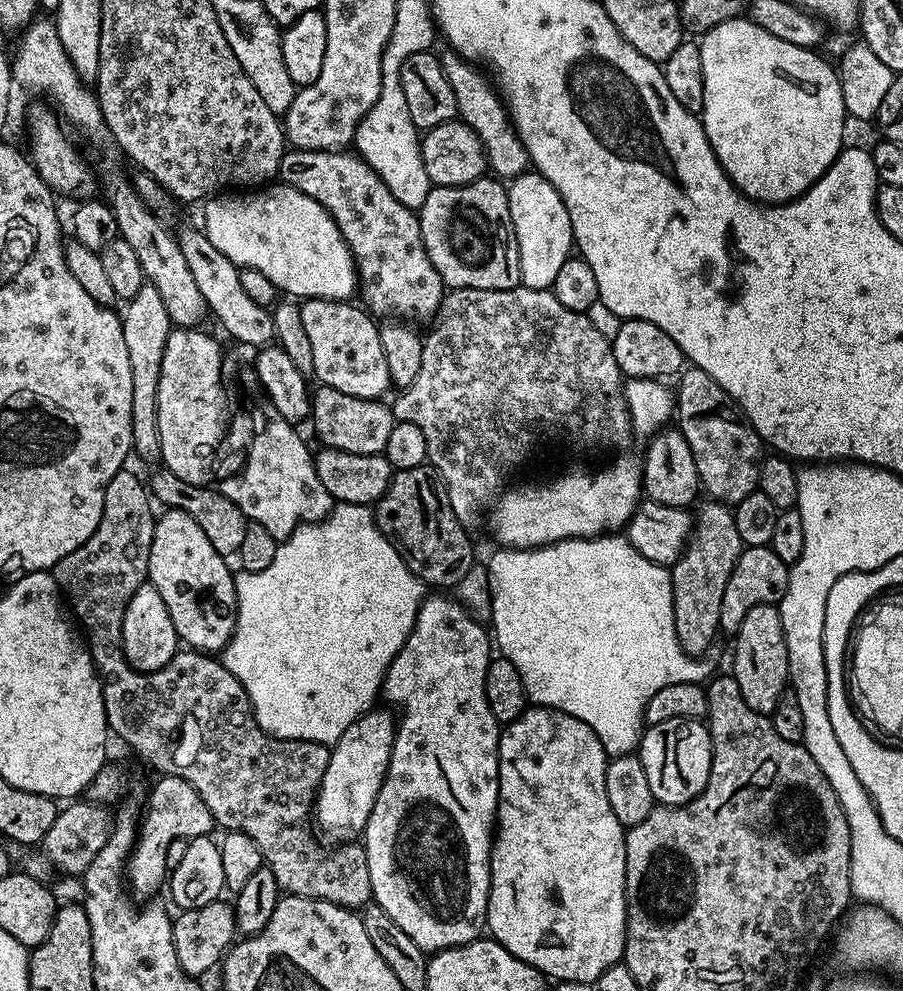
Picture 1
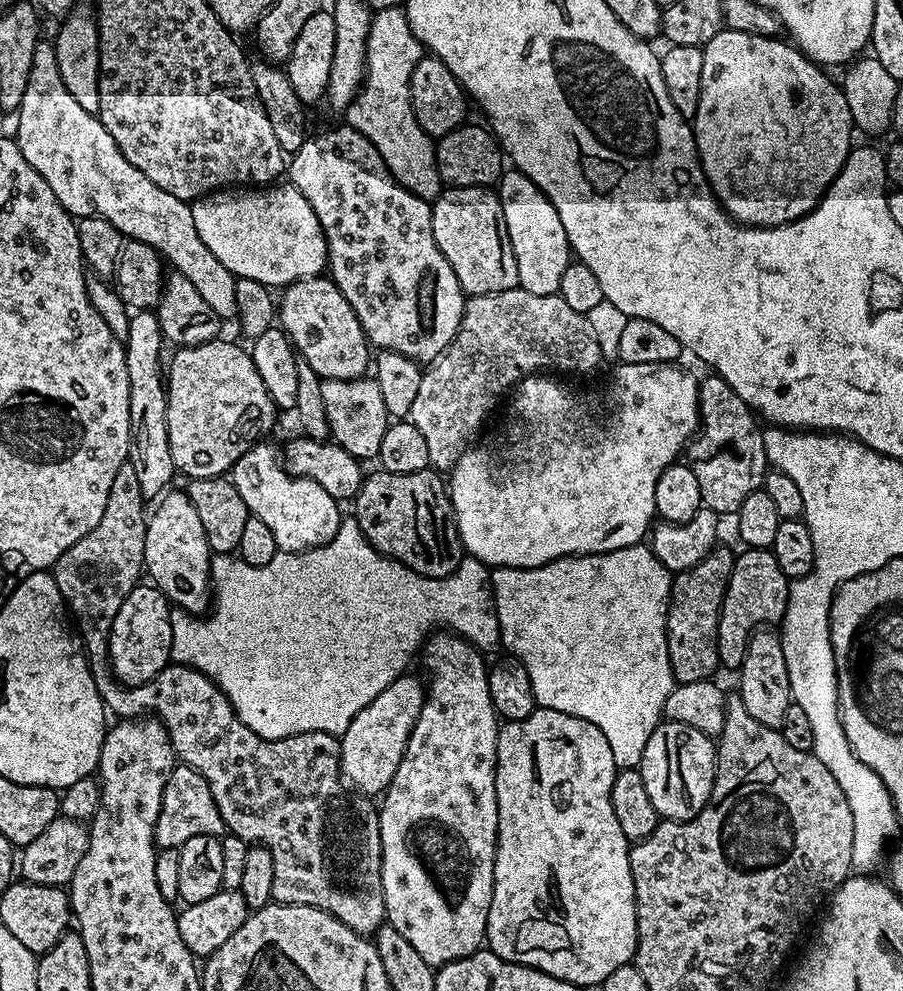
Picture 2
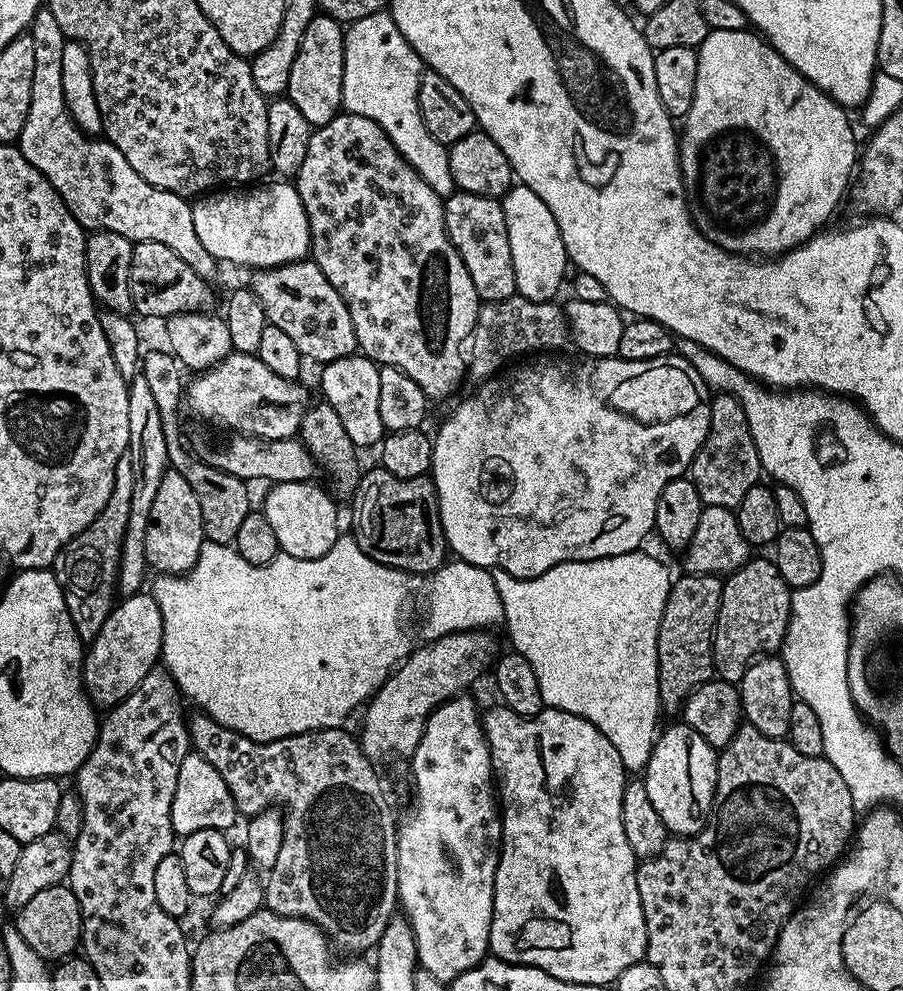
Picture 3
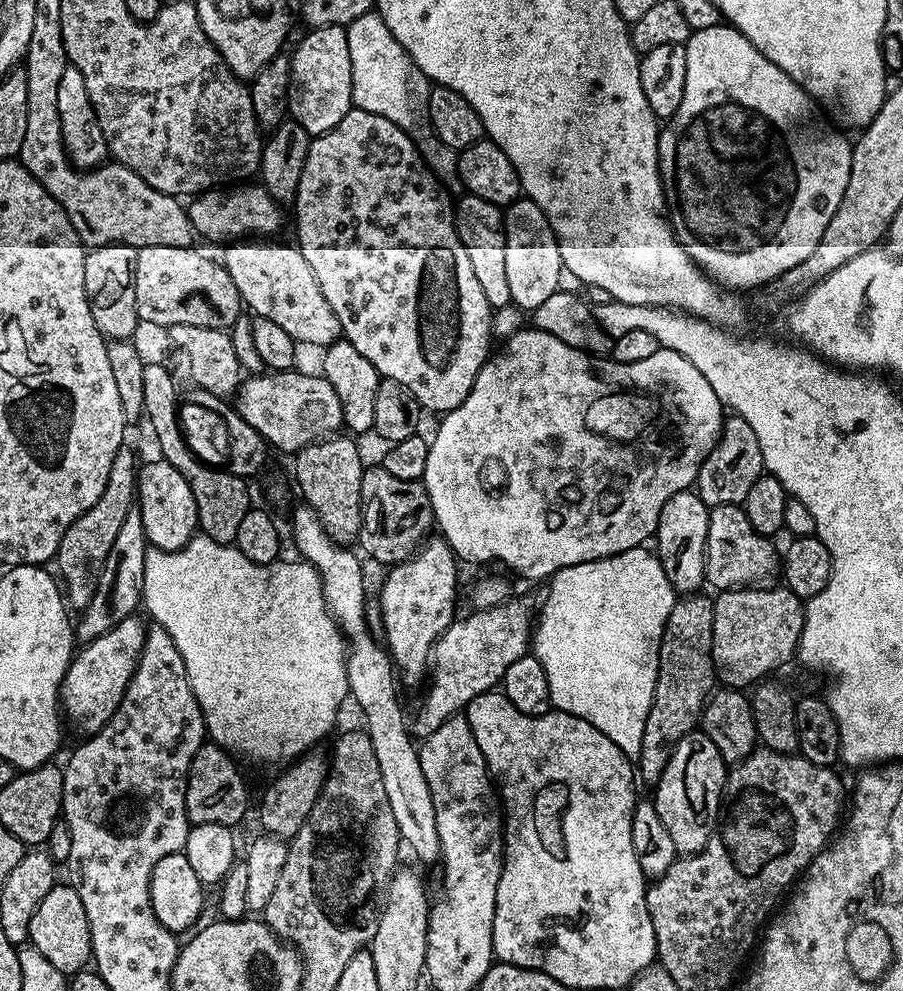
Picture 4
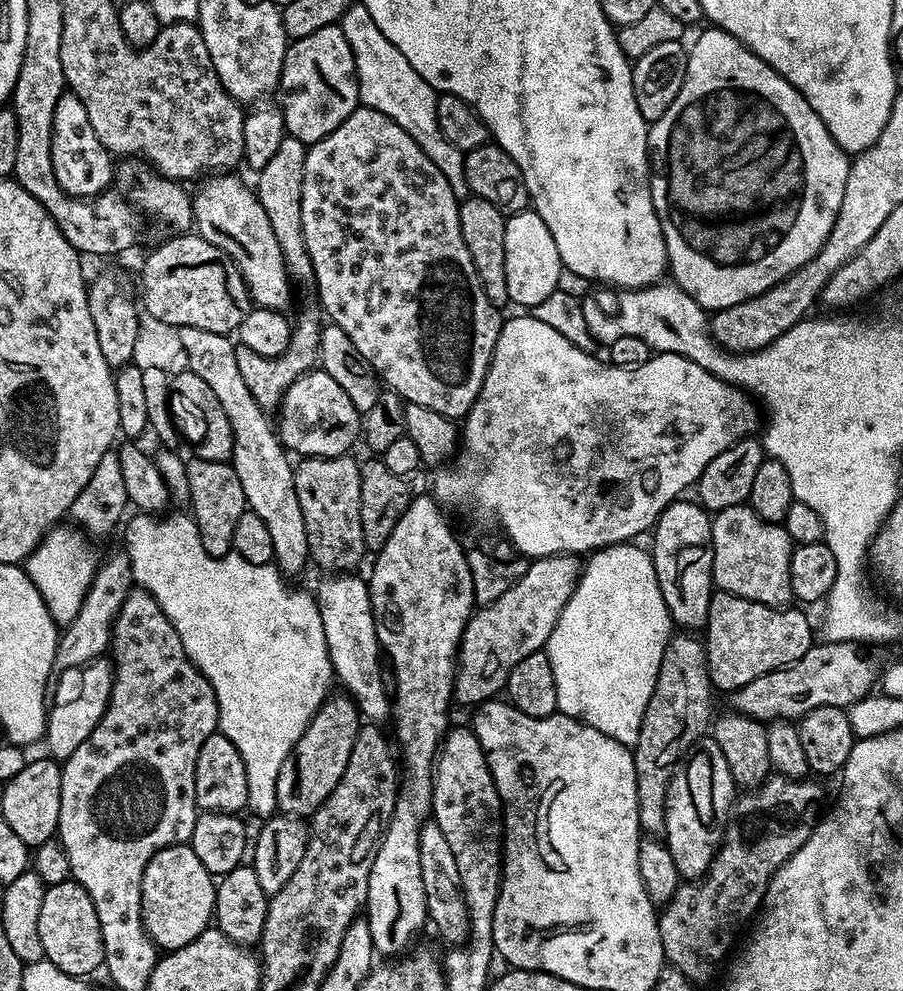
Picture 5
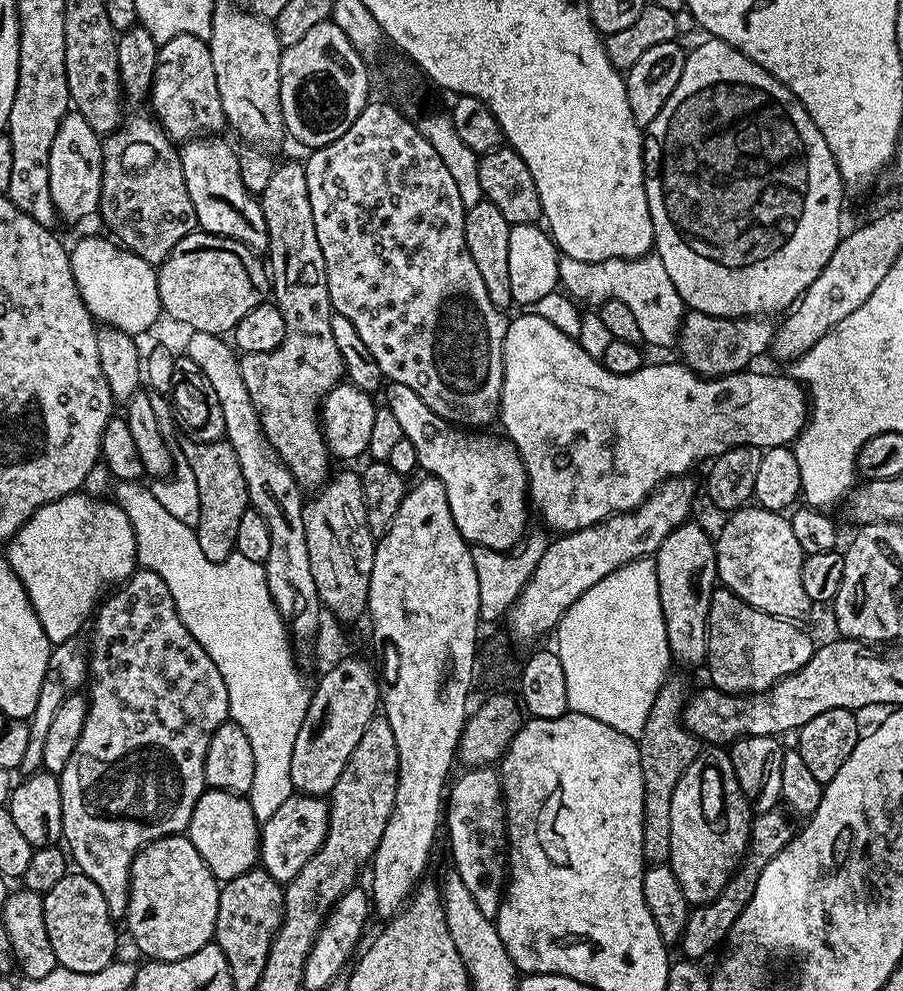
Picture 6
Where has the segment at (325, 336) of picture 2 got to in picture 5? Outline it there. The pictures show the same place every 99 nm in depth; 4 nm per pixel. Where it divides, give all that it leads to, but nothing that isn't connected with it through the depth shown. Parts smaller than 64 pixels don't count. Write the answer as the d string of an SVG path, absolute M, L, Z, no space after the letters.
M236 174L209 175L203 181L205 184L194 192L192 215L195 231L206 238L206 242L218 246L238 266L253 305L287 309L294 284L282 258L282 246L278 246L278 238L274 238L270 218L266 218L266 210L262 210L262 202L255 191L232 175Z

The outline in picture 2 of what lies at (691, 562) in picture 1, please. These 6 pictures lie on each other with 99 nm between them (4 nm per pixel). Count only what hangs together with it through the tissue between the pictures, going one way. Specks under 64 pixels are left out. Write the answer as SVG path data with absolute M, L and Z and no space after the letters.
M723 546L712 549L702 562L698 562L685 572L675 573L672 593L668 595L668 621L666 622L666 642L670 654L672 679L676 684L695 680L710 680L721 667L718 654L718 622L720 607L726 594L728 576L736 561L734 552Z

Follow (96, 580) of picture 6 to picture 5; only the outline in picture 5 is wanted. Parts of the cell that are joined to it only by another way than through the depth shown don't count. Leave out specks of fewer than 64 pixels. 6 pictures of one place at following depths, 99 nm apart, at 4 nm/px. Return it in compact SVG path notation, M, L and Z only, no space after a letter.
M57 526L50 529L39 546L28 555L26 571L28 577L38 586L50 616L58 626L66 626L74 622L78 610L82 610L82 602L92 585L98 569L102 564L102 556L96 553L91 539L75 526Z

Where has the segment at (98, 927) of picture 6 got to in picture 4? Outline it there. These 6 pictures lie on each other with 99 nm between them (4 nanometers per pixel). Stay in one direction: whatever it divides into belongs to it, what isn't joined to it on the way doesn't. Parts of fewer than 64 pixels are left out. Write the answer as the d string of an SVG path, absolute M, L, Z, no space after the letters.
M56 883L50 890L50 894L46 894L46 898L42 898L42 906L38 906L38 910L34 910L34 918L30 918L28 938L31 947L36 948L38 954L42 954L42 958L46 958L46 962L50 962L50 966L54 966L65 974L75 974L83 972L89 967L92 958L92 939L90 938L90 922L86 918L86 906L82 906L79 891L71 883L68 884Z

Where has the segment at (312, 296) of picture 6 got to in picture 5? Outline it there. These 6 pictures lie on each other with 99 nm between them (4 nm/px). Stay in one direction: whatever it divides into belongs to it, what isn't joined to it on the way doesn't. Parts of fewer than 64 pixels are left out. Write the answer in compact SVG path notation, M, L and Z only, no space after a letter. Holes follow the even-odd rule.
M285 135L274 158L270 158L270 162L259 169L260 181L254 184L254 191L262 202L262 210L266 210L266 218L270 218L270 226L274 230L274 238L278 238L278 246L282 246L282 258L288 267L289 277L293 281L301 280L302 283L311 285L314 280L314 266L310 262L306 238L302 232L302 182L307 153L308 148L298 138ZM313 306L313 308L306 309L300 317L295 317L290 346L280 356L263 356L254 354L254 350L249 348L237 347L238 370L242 373L242 379L246 381L250 394L254 394L254 398L265 410L279 409L280 401L283 400L289 386L305 372L311 372L317 367L321 327L321 309Z

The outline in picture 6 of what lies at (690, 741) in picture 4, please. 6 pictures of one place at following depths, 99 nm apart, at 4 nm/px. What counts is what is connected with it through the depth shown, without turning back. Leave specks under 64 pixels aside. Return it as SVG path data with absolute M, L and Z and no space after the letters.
M704 746L686 766L670 802L670 858L668 863L686 894L689 905L708 904L718 898L726 882L740 867L748 849L753 813L738 786L731 755L720 746Z

